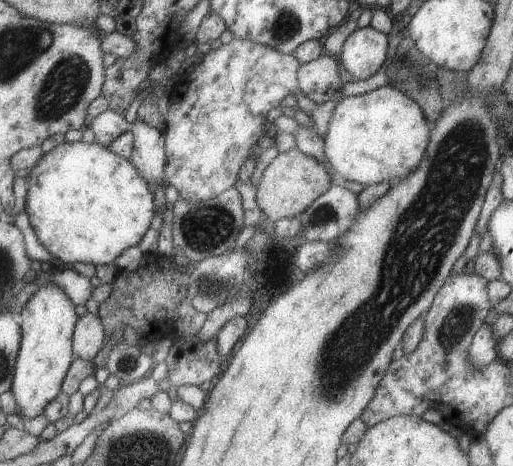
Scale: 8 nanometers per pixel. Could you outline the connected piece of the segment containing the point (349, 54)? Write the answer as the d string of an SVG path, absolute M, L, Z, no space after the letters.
M368 26L357 28L342 44L338 60L342 70L361 80L378 70L385 60L386 48L387 34Z

